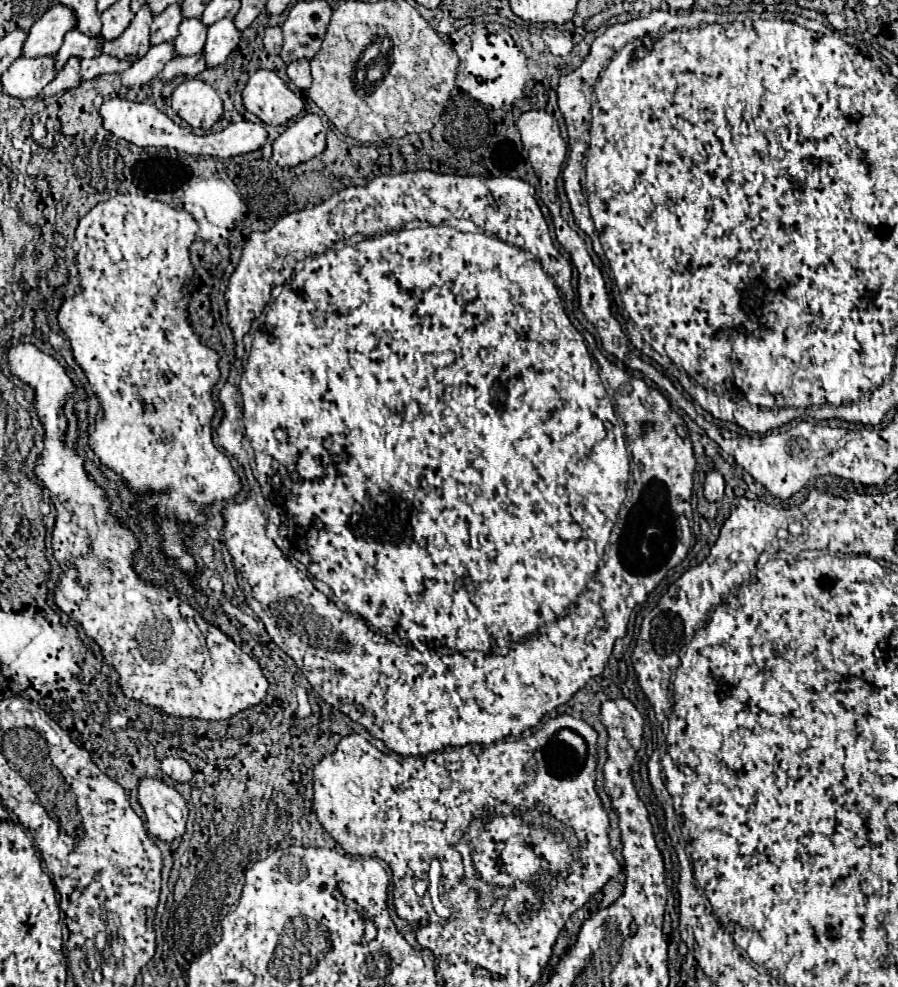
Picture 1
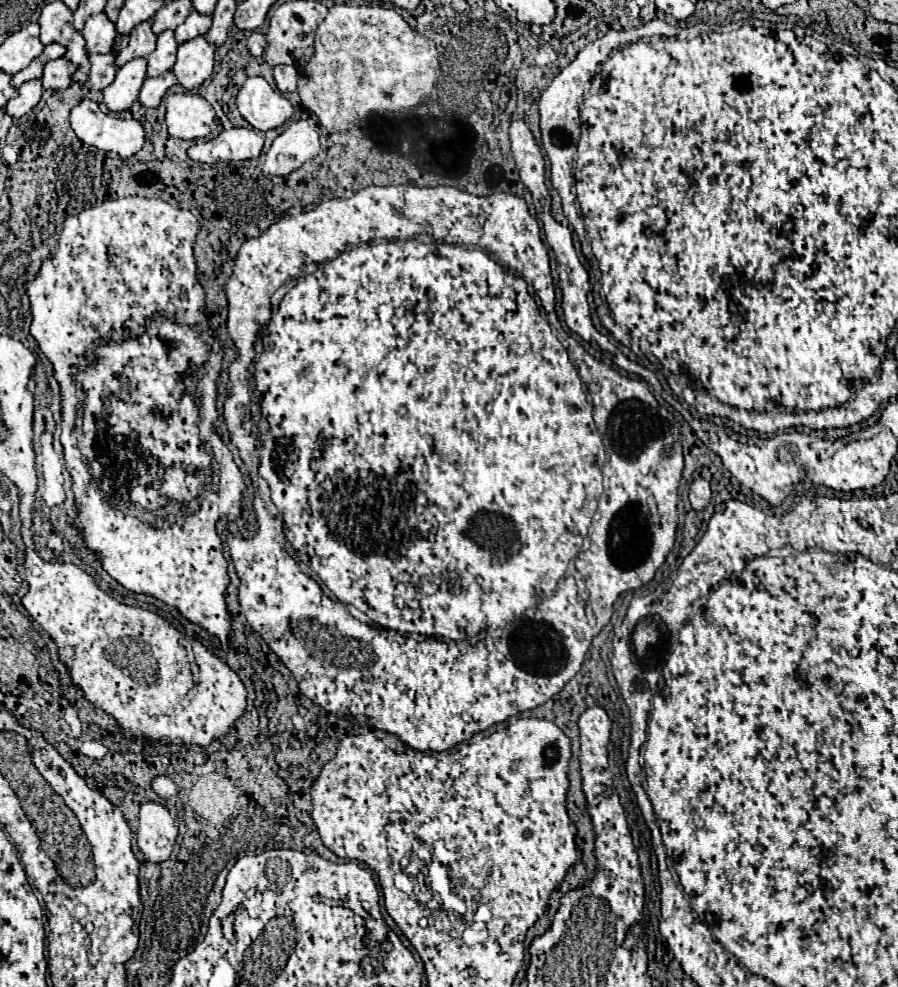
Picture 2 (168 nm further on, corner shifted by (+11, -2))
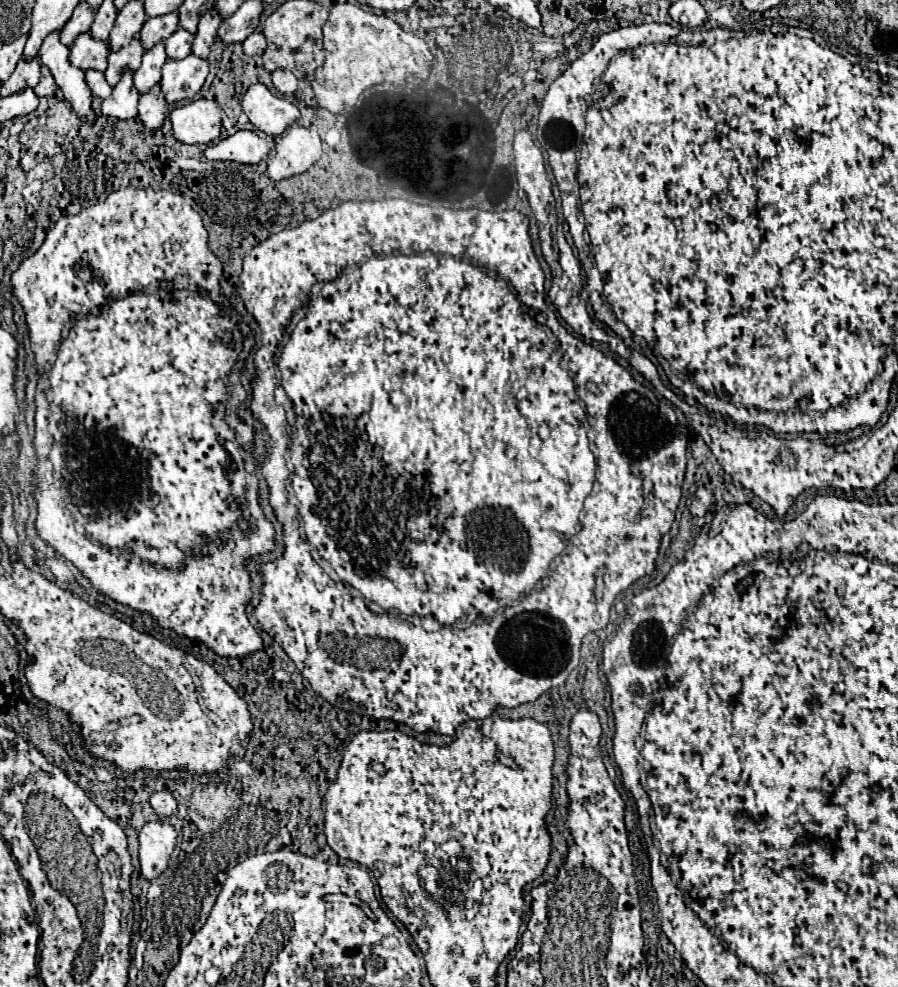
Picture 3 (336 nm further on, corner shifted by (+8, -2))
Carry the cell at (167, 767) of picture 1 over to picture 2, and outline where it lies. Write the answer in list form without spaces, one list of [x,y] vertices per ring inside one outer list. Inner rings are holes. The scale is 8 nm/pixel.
[[[155,775],[153,781],[151,781],[151,787],[163,799],[171,799],[171,797],[177,795],[177,787],[175,787],[173,779],[167,777],[167,775]]]

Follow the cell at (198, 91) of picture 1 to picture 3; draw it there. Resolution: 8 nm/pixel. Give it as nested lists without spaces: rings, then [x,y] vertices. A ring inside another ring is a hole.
[[[204,97],[194,99],[170,113],[174,137],[180,143],[212,143],[222,133],[222,109]]]

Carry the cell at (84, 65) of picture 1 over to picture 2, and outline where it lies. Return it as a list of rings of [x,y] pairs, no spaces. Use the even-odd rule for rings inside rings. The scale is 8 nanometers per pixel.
[[[55,59],[45,65],[43,71],[43,89],[67,89],[73,83],[73,73],[77,71],[77,65],[67,59]]]

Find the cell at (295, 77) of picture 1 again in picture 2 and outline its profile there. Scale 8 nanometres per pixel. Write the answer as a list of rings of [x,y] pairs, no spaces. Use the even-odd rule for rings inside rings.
[[[277,65],[273,67],[273,77],[277,83],[277,89],[281,93],[289,93],[297,89],[297,81],[299,81],[299,73],[293,65]]]

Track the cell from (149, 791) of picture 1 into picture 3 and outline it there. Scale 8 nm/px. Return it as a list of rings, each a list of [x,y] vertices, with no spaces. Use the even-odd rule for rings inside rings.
[[[152,821],[142,827],[138,841],[142,877],[152,881],[168,867],[168,859],[176,847],[176,831],[166,821]]]

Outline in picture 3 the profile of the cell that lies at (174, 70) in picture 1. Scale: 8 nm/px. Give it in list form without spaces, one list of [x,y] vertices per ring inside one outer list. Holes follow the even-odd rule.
[[[154,85],[146,95],[140,97],[138,119],[144,123],[148,131],[156,131],[162,127],[166,115],[168,115],[168,105],[164,101],[164,95],[160,93],[160,85]]]

